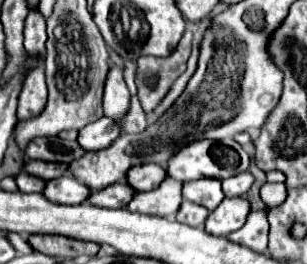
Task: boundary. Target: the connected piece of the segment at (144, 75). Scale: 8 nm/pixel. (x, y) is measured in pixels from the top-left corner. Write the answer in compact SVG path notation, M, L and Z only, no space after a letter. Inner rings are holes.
M185 31L177 51L169 57L141 57L137 61L137 97L143 105L143 111L153 111L159 101L165 97L173 81L185 71L187 59L191 55L191 31Z

